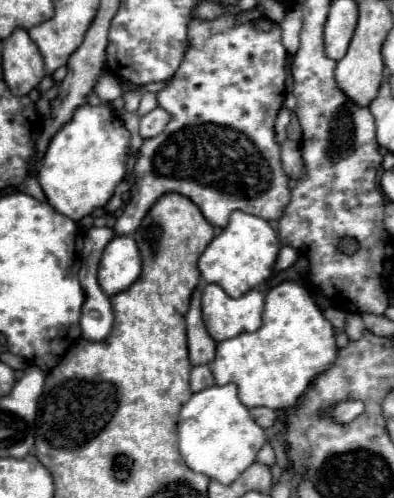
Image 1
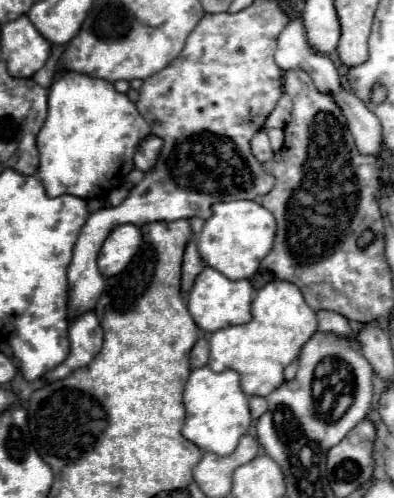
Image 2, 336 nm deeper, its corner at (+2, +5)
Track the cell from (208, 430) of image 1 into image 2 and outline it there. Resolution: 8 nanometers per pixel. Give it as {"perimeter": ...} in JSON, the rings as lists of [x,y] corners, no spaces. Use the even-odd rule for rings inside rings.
{"perimeter":[[[207,366],[193,370],[185,384],[183,404],[185,404],[185,426],[181,434],[203,452],[211,452],[217,456],[231,454],[239,444],[241,436],[245,436],[251,426],[249,398],[243,394],[239,386],[239,374],[235,370],[213,372]]]}

